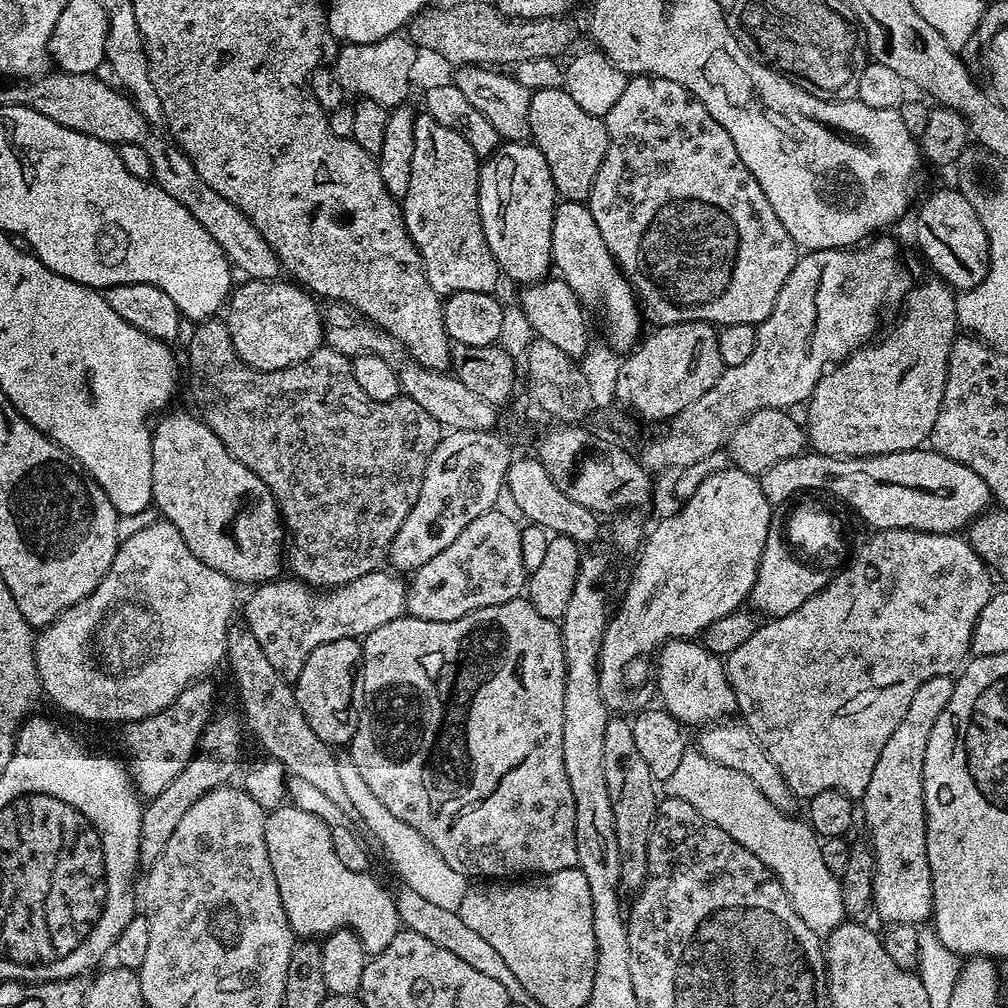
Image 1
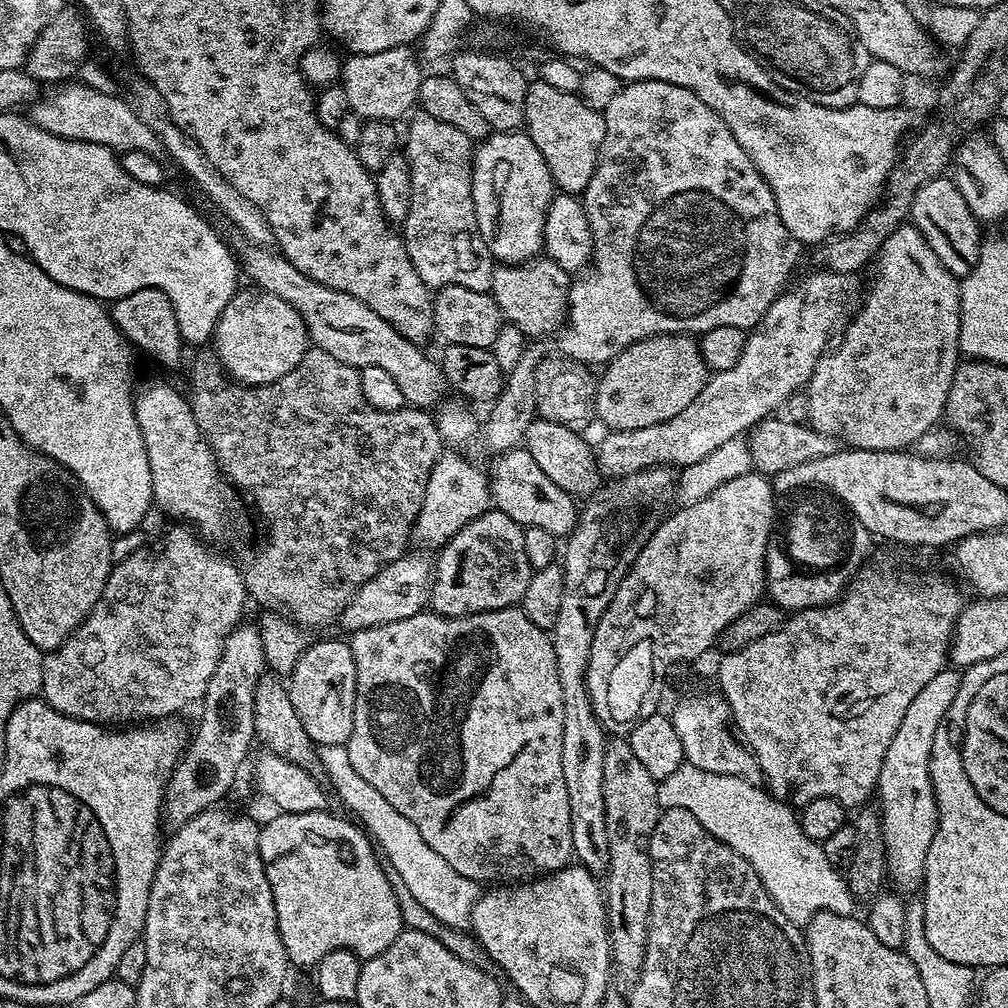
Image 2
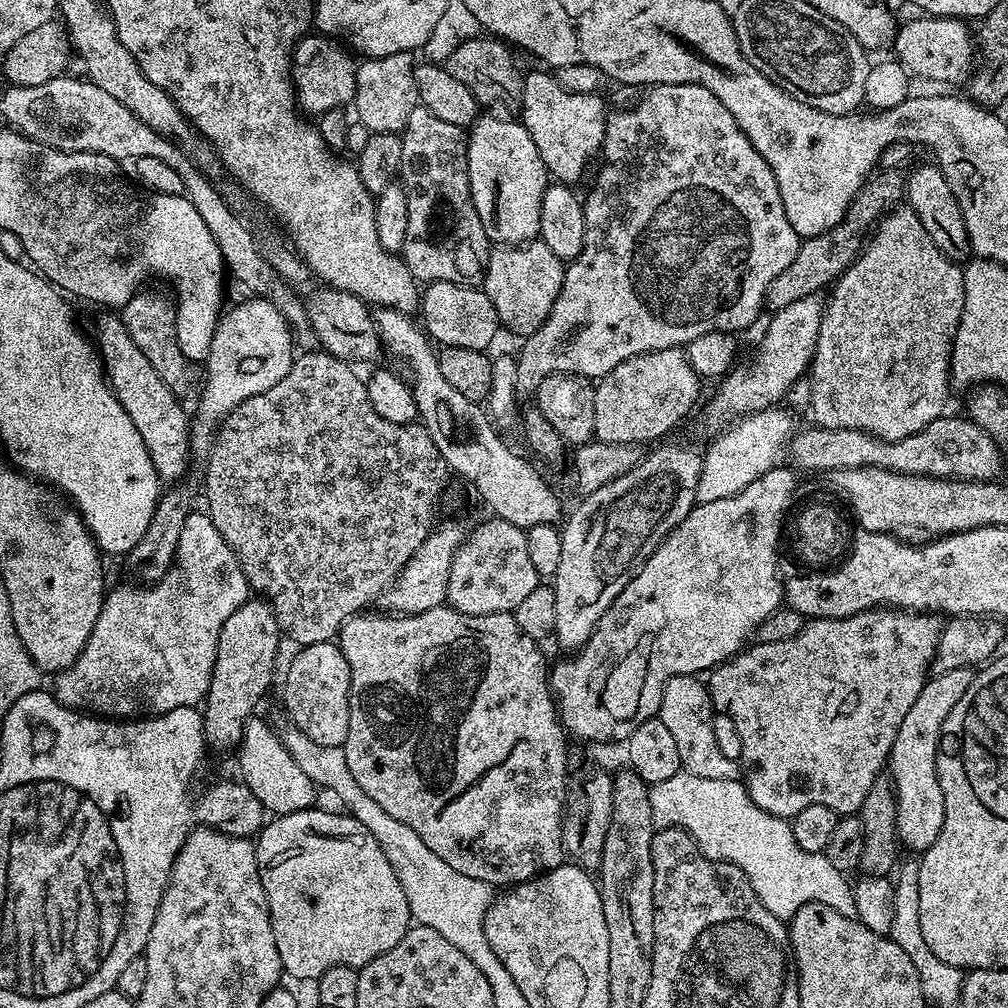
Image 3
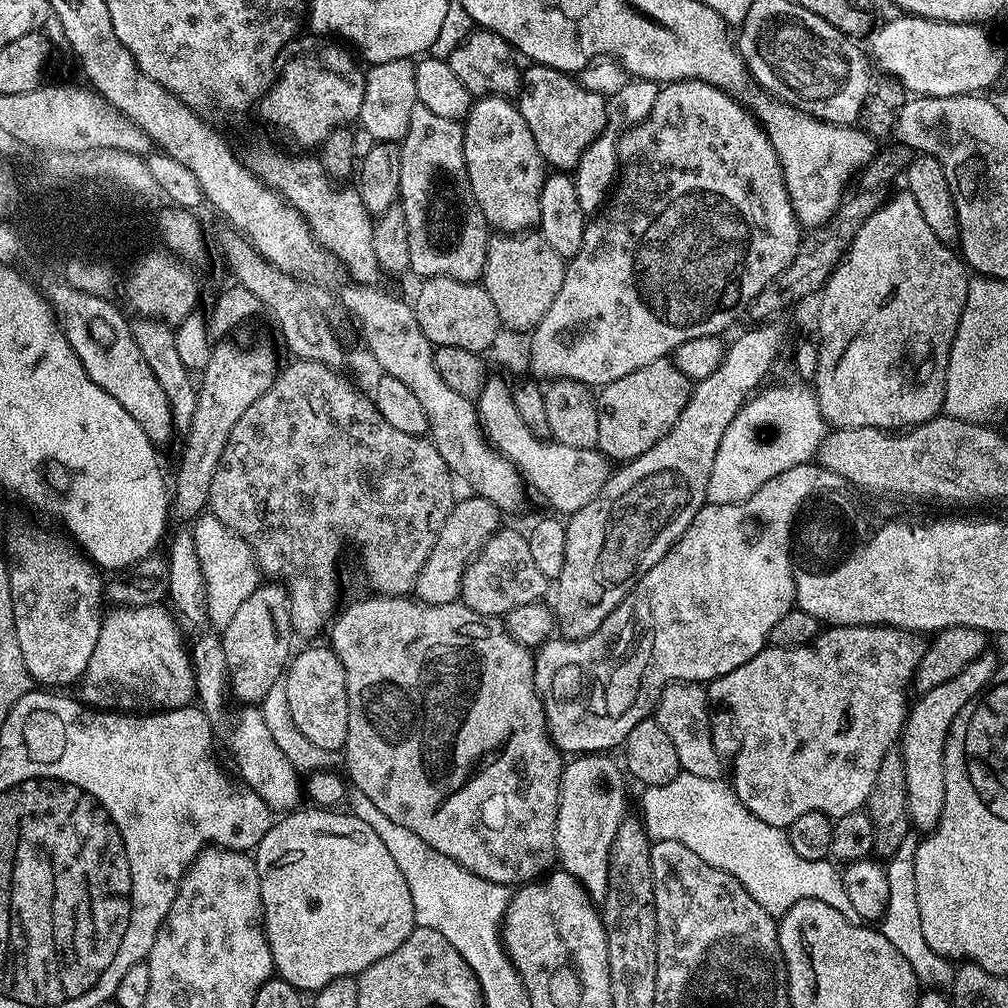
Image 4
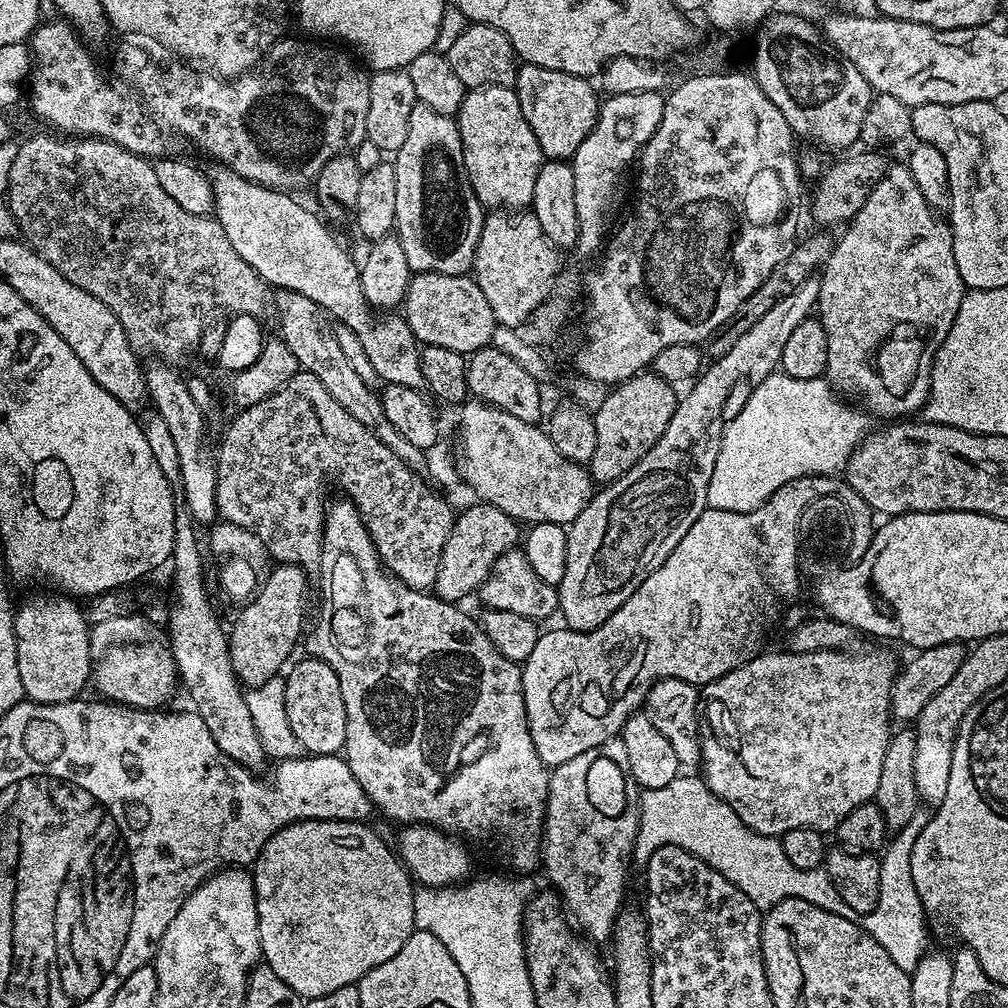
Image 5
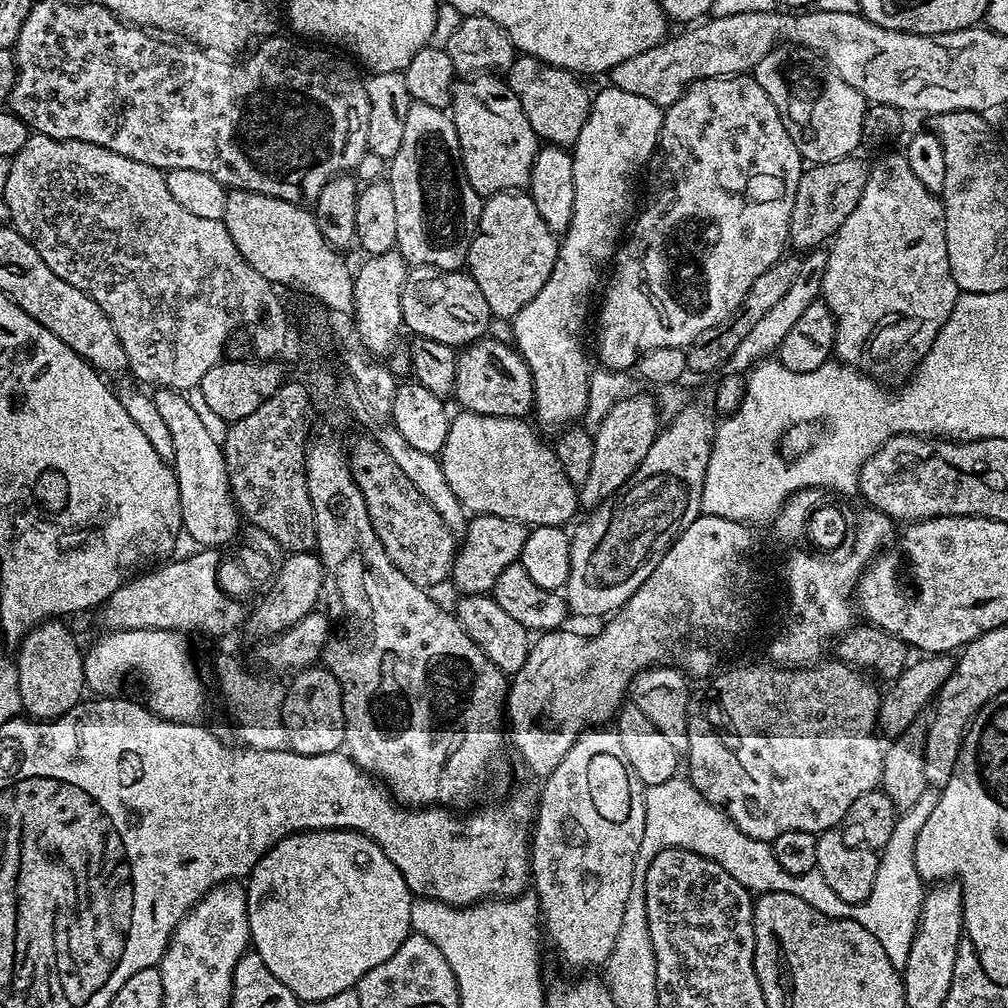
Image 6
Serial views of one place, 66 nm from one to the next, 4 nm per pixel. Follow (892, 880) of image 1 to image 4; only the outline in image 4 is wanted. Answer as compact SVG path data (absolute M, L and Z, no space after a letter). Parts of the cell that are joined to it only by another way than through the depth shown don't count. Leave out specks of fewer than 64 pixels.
M992 650L985 651L972 664L967 664L954 678L934 686L934 690L923 693L920 701L913 703L908 710L908 719L904 721L904 730L900 733L898 751L904 763L906 778L906 802L908 818L913 829L921 828L927 834L936 827L942 814L942 806L946 798L944 785L944 743L948 737L948 727L952 720L966 706L966 702L976 695L988 679L994 675L998 667L998 659Z

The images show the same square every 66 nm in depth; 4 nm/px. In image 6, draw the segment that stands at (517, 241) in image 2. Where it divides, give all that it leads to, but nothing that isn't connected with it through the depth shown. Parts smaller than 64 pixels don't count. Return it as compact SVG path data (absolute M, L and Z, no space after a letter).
M496 74L461 79L452 93L450 115L458 134L460 164L476 193L487 198L499 192L527 189L538 138L507 79Z

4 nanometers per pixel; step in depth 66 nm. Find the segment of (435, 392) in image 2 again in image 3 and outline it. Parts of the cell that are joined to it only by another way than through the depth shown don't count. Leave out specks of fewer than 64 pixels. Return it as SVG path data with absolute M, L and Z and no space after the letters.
M320 286L320 289L304 304L308 315L308 324L316 335L316 340L323 351L337 356L339 360L376 360L382 352L380 335L376 333L376 321L369 305L350 292L340 292L336 288Z

